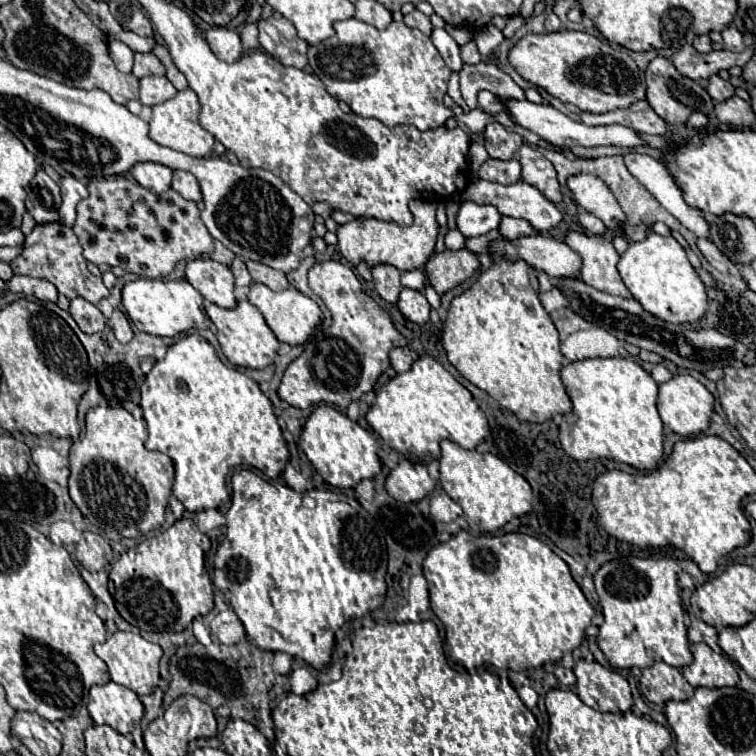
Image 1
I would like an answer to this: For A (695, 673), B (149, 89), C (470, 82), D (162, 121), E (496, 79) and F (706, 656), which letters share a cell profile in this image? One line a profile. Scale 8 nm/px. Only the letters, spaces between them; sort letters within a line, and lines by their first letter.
A F
B
C E
D

